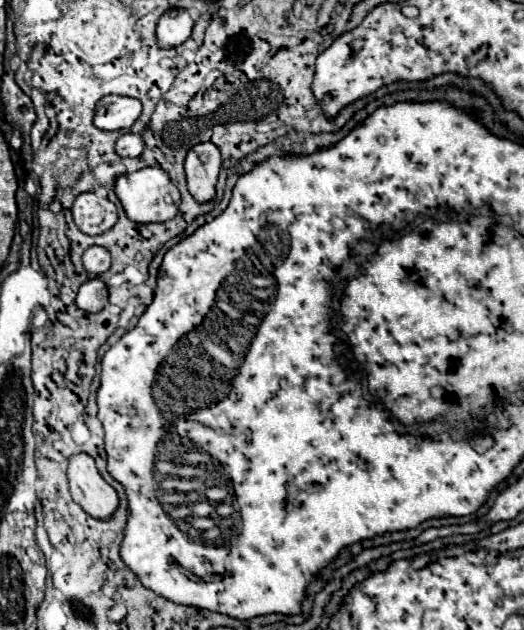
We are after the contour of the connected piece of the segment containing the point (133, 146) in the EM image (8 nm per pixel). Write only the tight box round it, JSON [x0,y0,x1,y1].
[115,132,145,156]

